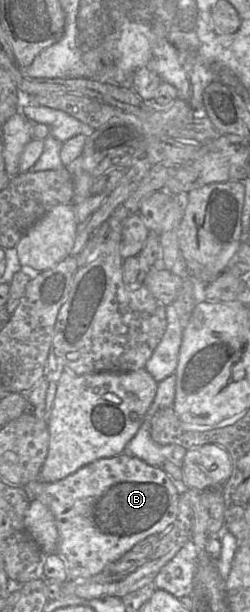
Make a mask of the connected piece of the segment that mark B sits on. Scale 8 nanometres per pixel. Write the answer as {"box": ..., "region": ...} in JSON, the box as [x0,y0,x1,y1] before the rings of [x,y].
{"box":[25,453,179,581],"region":[[[121,453],[101,458],[81,467],[54,483],[31,481],[25,487],[29,499],[46,505],[52,512],[58,529],[56,554],[62,559],[67,581],[85,581],[105,571],[137,543],[150,535],[162,535],[171,528],[178,516],[179,493],[169,475],[161,467],[148,465],[141,459]]]}

